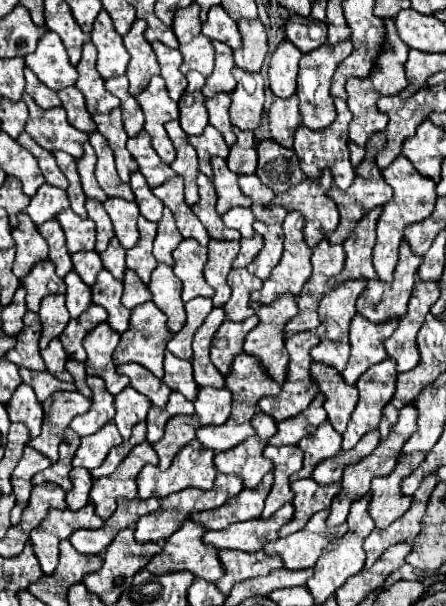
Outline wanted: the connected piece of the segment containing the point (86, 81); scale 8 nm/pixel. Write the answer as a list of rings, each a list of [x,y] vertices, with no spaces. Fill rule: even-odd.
[[[85,43],[81,61],[77,63],[77,71],[79,71],[77,89],[85,95],[87,111],[91,115],[109,113],[111,109],[119,107],[119,99],[105,89],[105,81],[101,79],[101,75],[95,69],[95,61],[97,61],[95,45],[93,43]]]

